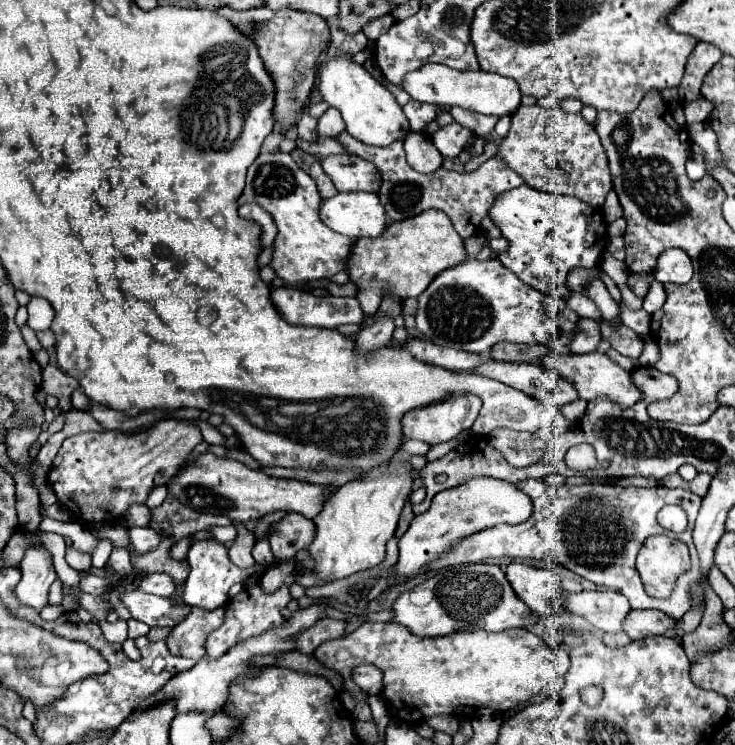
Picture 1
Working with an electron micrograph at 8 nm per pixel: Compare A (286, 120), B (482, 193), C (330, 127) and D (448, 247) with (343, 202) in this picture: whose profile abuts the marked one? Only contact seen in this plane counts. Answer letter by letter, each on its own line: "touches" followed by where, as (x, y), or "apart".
A: apart
B: touches (383, 207)
C: apart
D: touches (373, 236)

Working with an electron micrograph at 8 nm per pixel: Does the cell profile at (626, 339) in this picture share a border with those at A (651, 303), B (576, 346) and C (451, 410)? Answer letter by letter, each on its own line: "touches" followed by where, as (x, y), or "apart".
A: apart
B: touches (600, 330)
C: apart

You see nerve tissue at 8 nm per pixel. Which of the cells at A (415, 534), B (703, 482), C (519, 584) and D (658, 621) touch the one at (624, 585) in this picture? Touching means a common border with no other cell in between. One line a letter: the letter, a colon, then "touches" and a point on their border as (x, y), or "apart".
A: touches (488, 527)
B: touches (695, 493)
C: touches (522, 560)
D: touches (656, 610)

